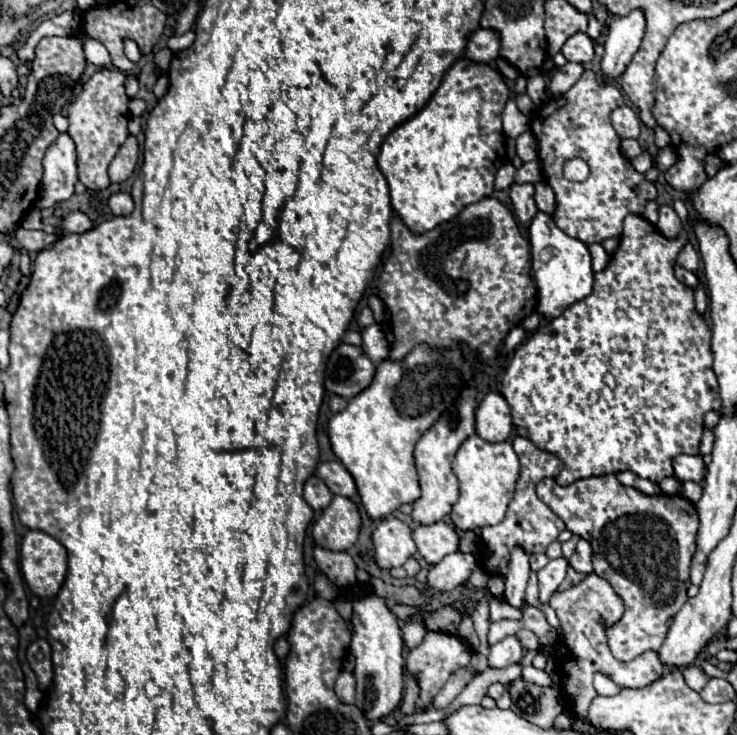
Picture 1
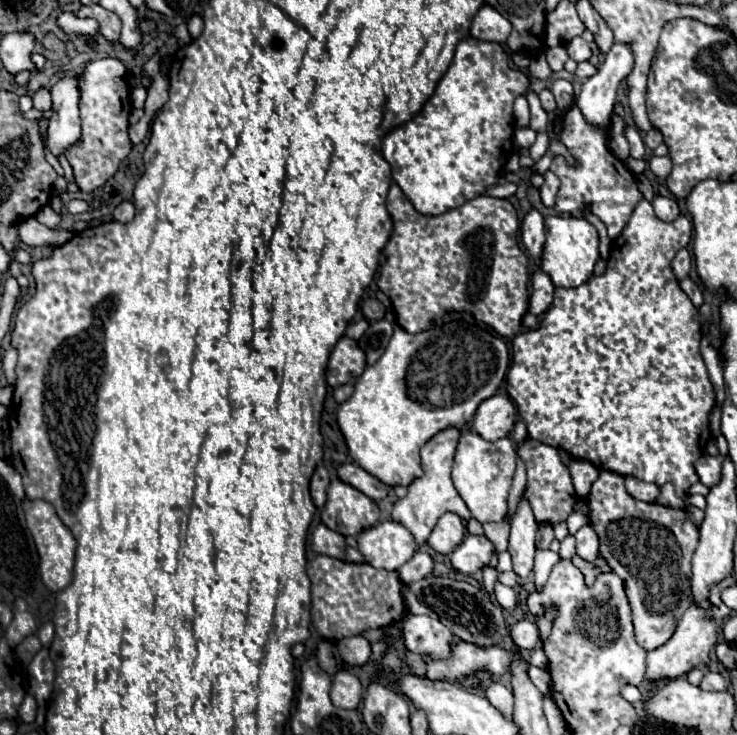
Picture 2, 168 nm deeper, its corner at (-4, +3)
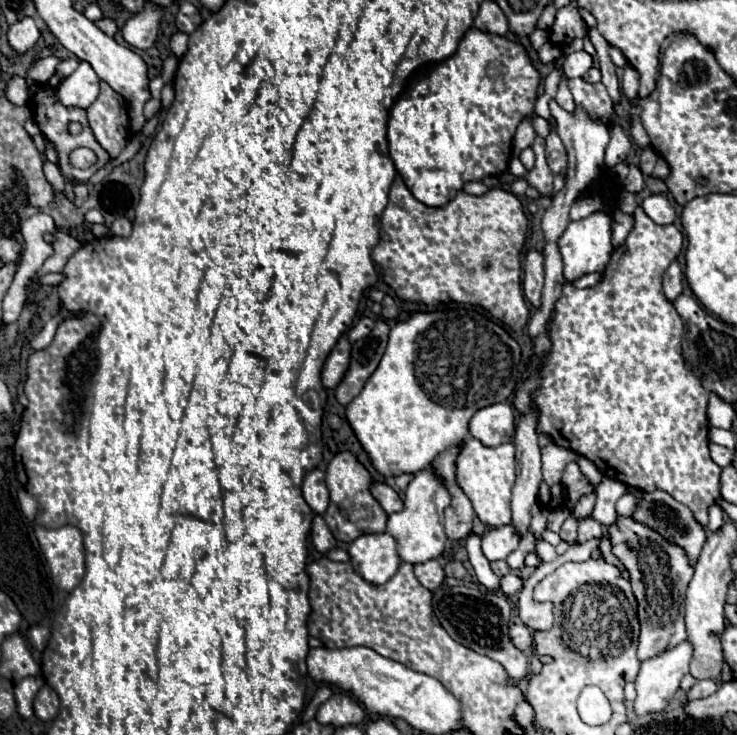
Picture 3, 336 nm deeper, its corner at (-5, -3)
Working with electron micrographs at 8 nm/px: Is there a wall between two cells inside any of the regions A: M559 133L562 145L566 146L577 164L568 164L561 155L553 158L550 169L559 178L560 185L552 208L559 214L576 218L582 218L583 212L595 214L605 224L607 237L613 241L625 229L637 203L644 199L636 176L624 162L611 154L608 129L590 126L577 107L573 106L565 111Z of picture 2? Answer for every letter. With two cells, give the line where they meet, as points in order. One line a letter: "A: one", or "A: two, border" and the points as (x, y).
A: one

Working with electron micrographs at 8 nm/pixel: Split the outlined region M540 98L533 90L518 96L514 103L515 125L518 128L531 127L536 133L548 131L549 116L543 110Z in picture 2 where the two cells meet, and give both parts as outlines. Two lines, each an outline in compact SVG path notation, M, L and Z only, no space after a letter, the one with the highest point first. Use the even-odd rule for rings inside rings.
M528 90L524 94L527 98L530 106L530 123L529 127L536 133L548 131L549 116L548 113L543 110L543 106L539 101L540 98L533 90Z
M518 96L514 103L515 125L518 128L527 128L530 123L530 106L525 96Z

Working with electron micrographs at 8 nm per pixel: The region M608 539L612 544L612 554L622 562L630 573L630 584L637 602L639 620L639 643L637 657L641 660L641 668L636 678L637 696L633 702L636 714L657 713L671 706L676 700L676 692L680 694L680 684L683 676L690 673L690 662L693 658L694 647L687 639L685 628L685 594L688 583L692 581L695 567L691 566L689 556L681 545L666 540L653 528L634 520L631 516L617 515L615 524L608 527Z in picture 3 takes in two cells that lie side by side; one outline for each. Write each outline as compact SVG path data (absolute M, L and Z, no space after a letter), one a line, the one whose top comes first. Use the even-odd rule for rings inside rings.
M617 515L615 524L608 527L608 539L612 544L612 554L622 562L630 573L630 584L637 602L639 620L639 643L637 646L638 660L648 660L666 650L675 648L687 639L685 628L685 594L688 583L692 581L695 567L691 566L689 556L681 545L666 540L653 528L634 520L631 516Z
M684 639L675 648L666 650L658 656L650 657L648 660L641 661L641 668L636 678L635 686L637 696L633 702L633 710L636 714L644 715L647 713L657 713L671 706L672 701L676 700L676 692L680 694L680 684L683 676L690 673L690 662L693 658L694 647L690 639Z

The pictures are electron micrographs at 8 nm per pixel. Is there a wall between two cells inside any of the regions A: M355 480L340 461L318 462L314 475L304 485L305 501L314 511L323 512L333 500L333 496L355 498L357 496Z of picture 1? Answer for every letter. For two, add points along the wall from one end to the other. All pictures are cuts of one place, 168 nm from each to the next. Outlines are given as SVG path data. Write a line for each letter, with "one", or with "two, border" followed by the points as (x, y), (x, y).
A: two, border (314, 475), (318, 476), (334, 495)

